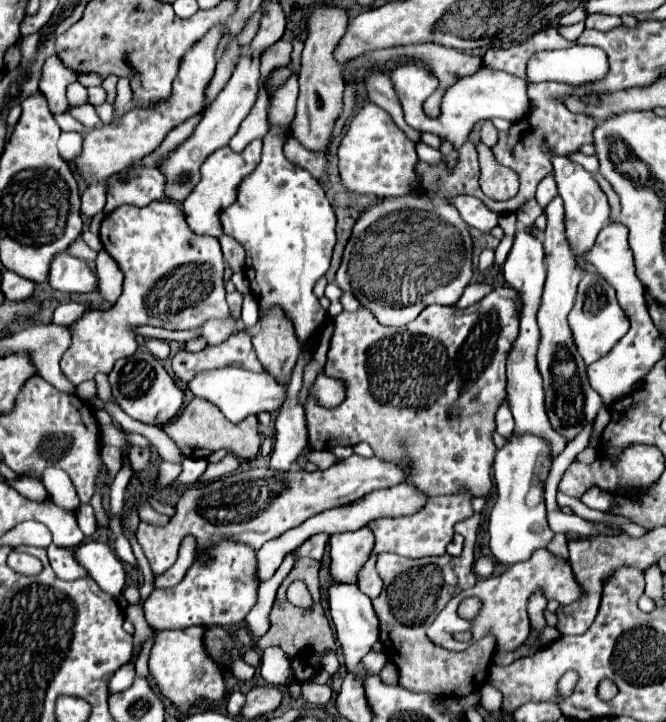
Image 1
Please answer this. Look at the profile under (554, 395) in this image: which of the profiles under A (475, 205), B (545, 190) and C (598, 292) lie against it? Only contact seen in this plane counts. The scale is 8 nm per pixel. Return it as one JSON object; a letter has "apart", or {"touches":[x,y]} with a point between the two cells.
{"A":"apart","B":{"touches":[549,201]},"C":{"touches":[569,325]}}

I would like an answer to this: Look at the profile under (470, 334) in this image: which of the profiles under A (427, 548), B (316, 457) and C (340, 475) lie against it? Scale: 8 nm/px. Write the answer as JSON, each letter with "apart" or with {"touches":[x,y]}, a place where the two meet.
{"A":{"touches":[452,494]},"B":{"touches":[319,450]},"C":{"touches":[387,459]}}

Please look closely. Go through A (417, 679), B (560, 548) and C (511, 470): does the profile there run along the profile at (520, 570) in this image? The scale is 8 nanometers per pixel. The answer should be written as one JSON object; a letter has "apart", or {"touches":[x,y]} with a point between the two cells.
{"A":{"touches":[468,646]},"B":{"touches":[555,556]},"C":{"touches":[528,558]}}

